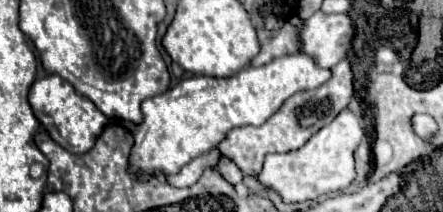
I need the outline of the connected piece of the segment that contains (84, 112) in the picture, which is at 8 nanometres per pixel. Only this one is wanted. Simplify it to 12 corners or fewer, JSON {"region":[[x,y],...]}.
{"region":[[59,75],[29,91],[35,117],[77,155],[109,119]]}

